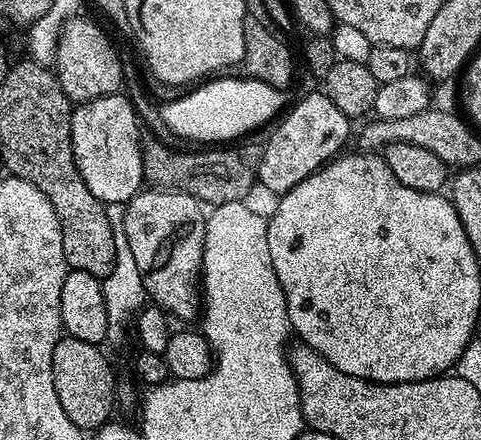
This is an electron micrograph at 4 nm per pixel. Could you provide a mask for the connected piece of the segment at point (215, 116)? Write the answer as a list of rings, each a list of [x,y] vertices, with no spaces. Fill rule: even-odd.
[[[228,77],[213,78],[193,88],[188,95],[163,104],[159,108],[163,126],[180,137],[200,141],[202,145],[228,143],[270,120],[284,105],[285,92],[265,82],[243,77],[224,78]]]

